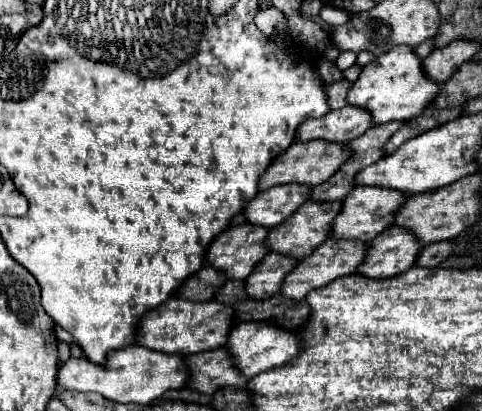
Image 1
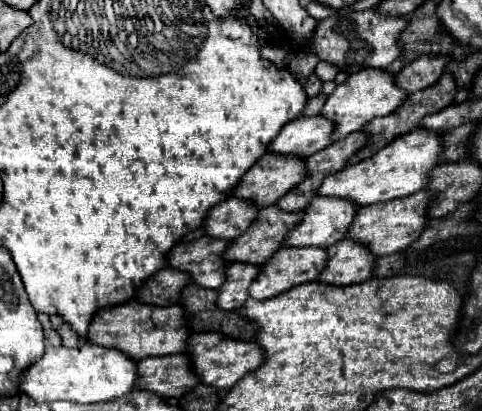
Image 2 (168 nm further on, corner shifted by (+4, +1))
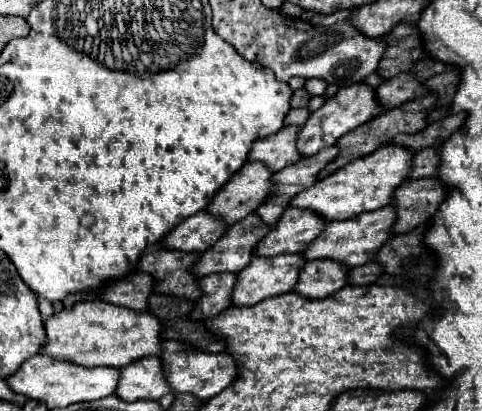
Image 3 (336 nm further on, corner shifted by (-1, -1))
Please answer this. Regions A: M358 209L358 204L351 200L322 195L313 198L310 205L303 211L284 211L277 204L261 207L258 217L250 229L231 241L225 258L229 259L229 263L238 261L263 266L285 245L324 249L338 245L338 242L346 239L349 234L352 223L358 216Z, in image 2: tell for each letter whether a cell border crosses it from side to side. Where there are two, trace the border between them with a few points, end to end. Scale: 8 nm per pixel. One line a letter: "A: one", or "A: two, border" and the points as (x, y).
A: two, border (303, 211), (304, 217), (289, 232), (285, 239), (286, 244)

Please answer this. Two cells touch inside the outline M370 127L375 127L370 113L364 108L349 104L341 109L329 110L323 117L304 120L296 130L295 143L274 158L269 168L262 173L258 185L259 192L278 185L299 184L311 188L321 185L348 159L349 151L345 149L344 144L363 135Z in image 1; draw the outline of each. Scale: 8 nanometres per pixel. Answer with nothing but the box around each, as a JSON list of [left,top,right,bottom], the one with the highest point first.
[[295,104,375,145],[259,139,349,192]]

